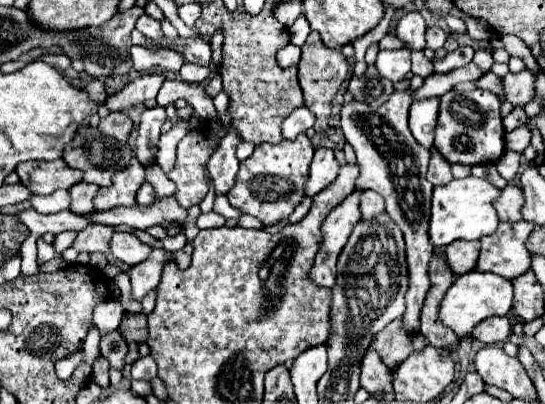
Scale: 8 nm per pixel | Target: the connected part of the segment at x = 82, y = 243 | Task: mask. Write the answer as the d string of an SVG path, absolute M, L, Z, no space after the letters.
M92 225L92 229L86 229L84 233L80 233L76 239L74 239L74 243L72 243L72 247L76 249L76 251L86 251L86 253L94 253L94 252L102 252L107 257L110 263L114 263L118 269L122 269L124 273L128 273L132 267L128 267L126 263L122 263L122 261L118 261L116 257L112 257L112 253L109 249L109 242L114 235L114 227L106 227L106 225Z

